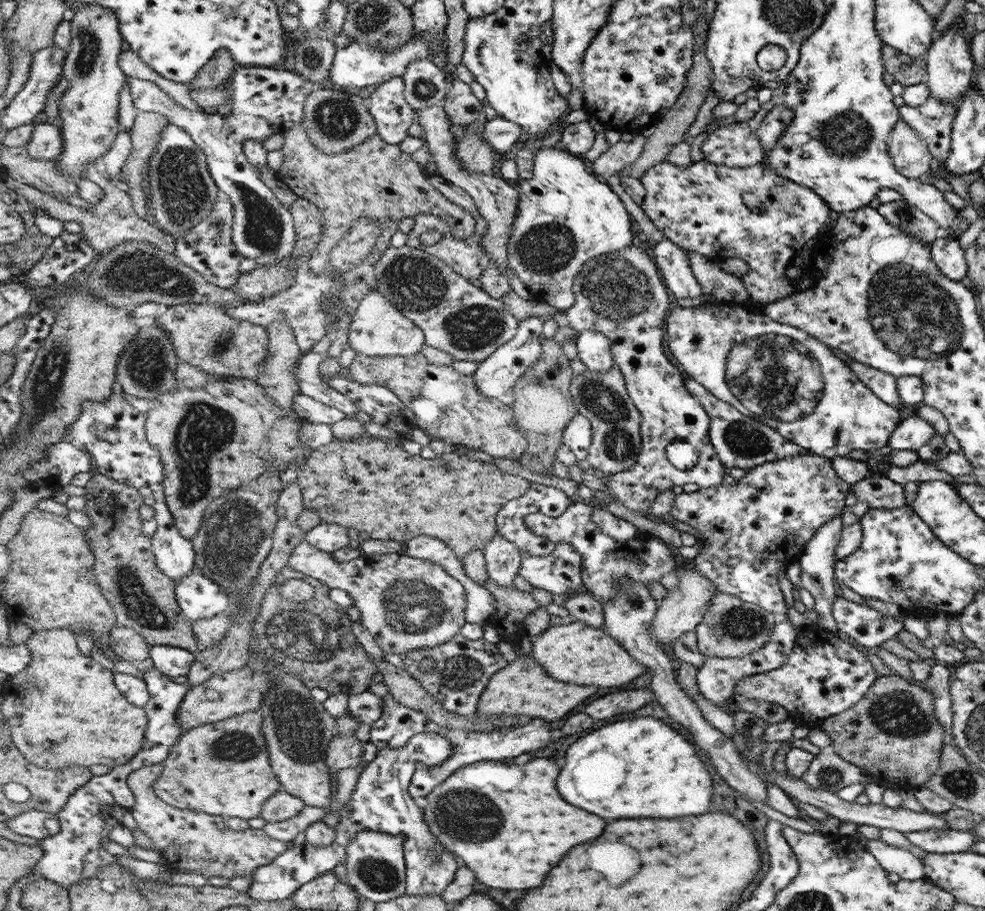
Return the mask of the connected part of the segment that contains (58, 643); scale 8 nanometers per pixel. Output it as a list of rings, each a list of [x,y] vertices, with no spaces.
[[[55,629],[36,632],[34,638],[29,640],[28,646],[32,651],[34,660],[32,664],[20,674],[10,676],[10,679],[4,683],[2,694],[4,695],[4,704],[1,710],[7,717],[8,724],[11,725],[14,742],[20,747],[20,750],[26,755],[30,762],[37,763],[42,767],[58,770],[69,765],[77,766],[96,766],[96,764],[106,764],[109,767],[125,765],[140,749],[145,742],[145,730],[148,728],[149,717],[143,707],[134,706],[126,695],[119,689],[115,679],[114,670],[106,668],[100,657],[93,658],[80,650],[78,644],[78,635],[67,629]]]

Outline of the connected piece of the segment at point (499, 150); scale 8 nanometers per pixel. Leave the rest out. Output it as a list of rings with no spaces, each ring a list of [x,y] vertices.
[[[500,116],[483,120],[483,137],[494,146],[494,154],[504,157],[514,146],[525,138],[521,126]]]

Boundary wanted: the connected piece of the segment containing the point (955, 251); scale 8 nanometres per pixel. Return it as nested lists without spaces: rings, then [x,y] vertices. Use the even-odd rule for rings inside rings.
[[[942,235],[932,243],[930,243],[934,262],[940,267],[941,273],[948,278],[952,278],[954,282],[961,282],[967,276],[967,262],[965,259],[965,250],[960,247],[960,242],[952,236]]]

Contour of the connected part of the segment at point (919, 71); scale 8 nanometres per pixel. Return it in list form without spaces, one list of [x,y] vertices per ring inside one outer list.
[[[882,46],[882,62],[886,72],[892,74],[896,83],[900,83],[904,88],[925,81],[927,71],[926,58],[914,59],[892,46]]]

